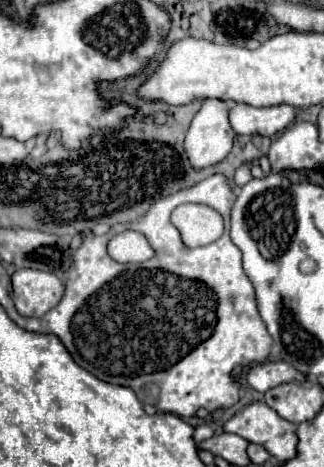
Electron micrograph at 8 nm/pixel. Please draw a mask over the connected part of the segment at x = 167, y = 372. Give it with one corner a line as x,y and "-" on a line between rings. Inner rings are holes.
210,175
208,179
200,181
198,185
190,187
190,189
186,189
186,191
178,191
178,195
170,195
170,197
166,197
166,199
158,199
158,203
154,203
154,207
152,207
140,221
124,223
124,225
114,225
106,235
94,235
92,231
82,233
82,245
72,253
72,265
70,265
70,269
64,271
64,285
66,285
66,291
64,291
62,301
60,301
52,311
48,311
44,317
40,317
40,319
28,317
28,319
26,319
26,331
32,331
32,333
54,333
54,335
64,343
64,347
68,349
68,353
74,357
74,361
76,361
80,367
84,367
84,369
90,371
94,377
98,377
98,379
102,379
102,381
106,381
106,383
116,383
116,385
124,385
124,387
134,389
136,397
138,397
142,403
150,403
150,405
158,407
158,409
164,411
164,413
174,413
174,415
180,415
180,417
184,417
184,419
190,419
190,417
196,415
196,411
198,411
200,407
206,407
208,411
214,411
214,409
218,409
218,407
224,407
224,409
232,407
232,405
238,401
238,383
232,381
230,371
232,371
236,365
248,367
248,365
256,365
256,363
266,361
268,355
270,355
270,345
272,345
272,339
270,339
270,335
268,335
268,331
266,331
266,325
262,323
262,317
258,315
258,309
256,309
254,287
252,287
250,279
246,277
246,273
244,273
244,269
242,269
242,253
240,253
240,249
230,241
230,235
228,235
228,229
230,229
230,207
232,207
232,203
234,203
234,199
236,199
236,195
234,195
234,191
230,189
228,179
226,179
224,175
-
182,203
204,203
204,205
208,205
208,207
220,211
220,215
224,217
224,229
226,229
224,235
222,235
218,241
210,243
210,245
196,247
196,249
186,249
186,247
182,245
182,239
180,239
178,229
170,223
170,213
174,211
176,205
182,205
-
128,229
142,233
142,235
150,241
150,245
156,249
156,257
152,257
150,261
144,261
144,263
118,263
118,261
114,261
114,259
108,255
106,245
108,245
108,241
110,241
114,235
118,235
118,233
122,233
122,231
128,231

